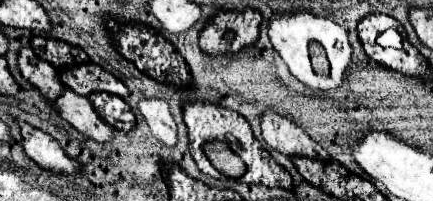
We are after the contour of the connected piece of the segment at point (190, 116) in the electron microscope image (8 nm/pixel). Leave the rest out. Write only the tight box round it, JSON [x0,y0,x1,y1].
[184,103,240,169]

